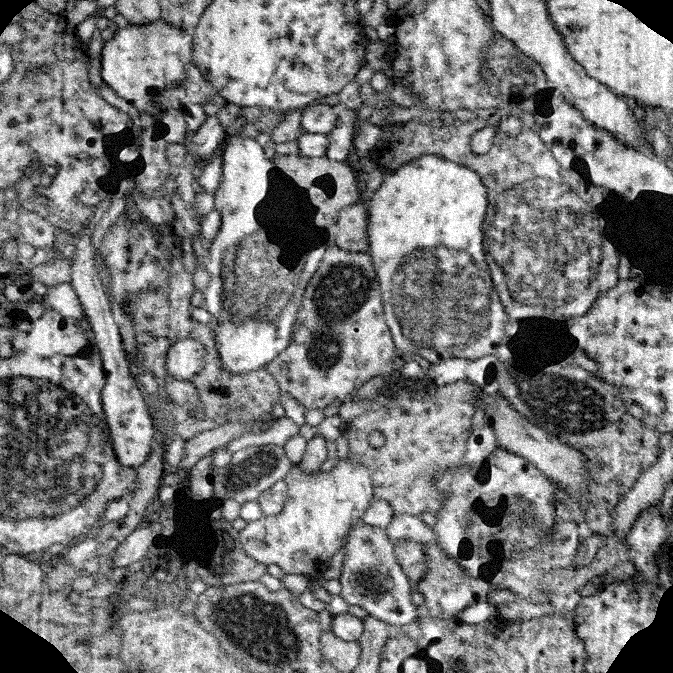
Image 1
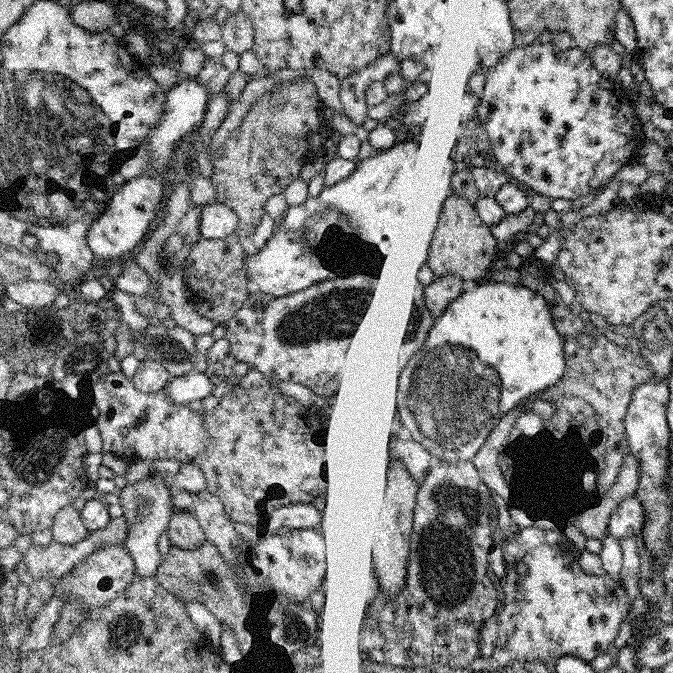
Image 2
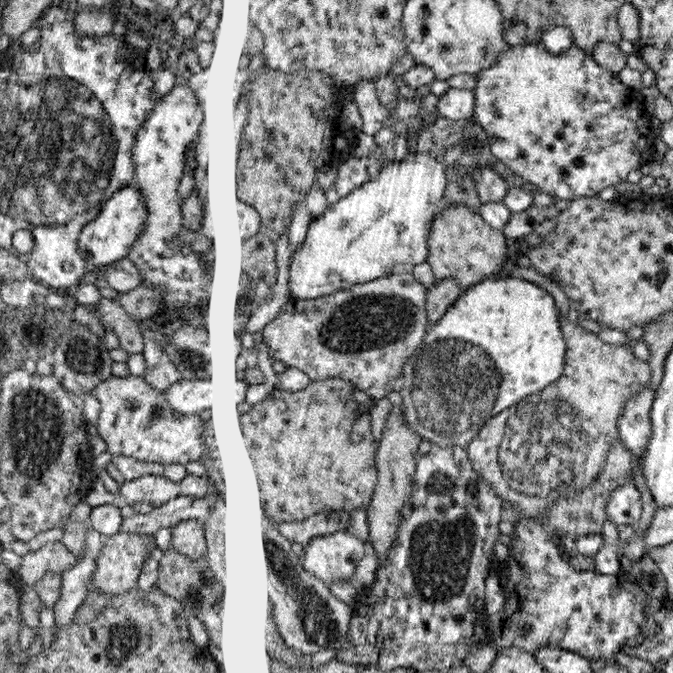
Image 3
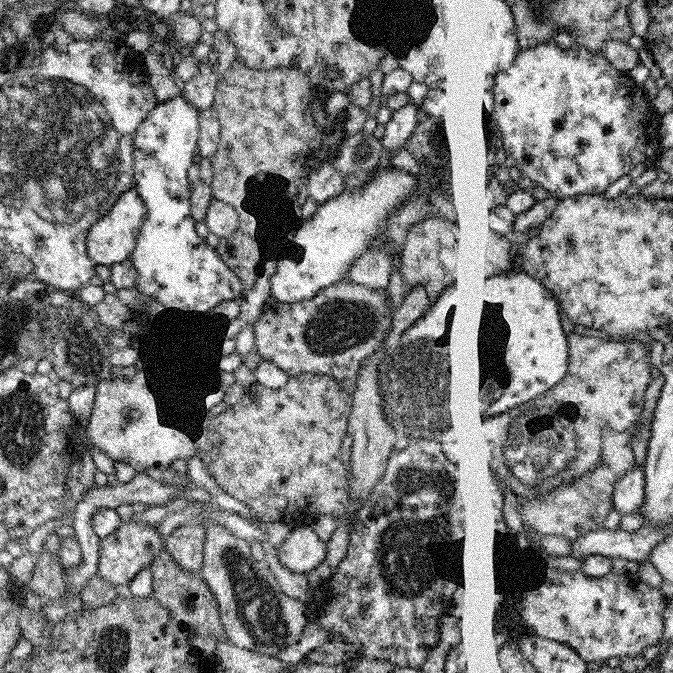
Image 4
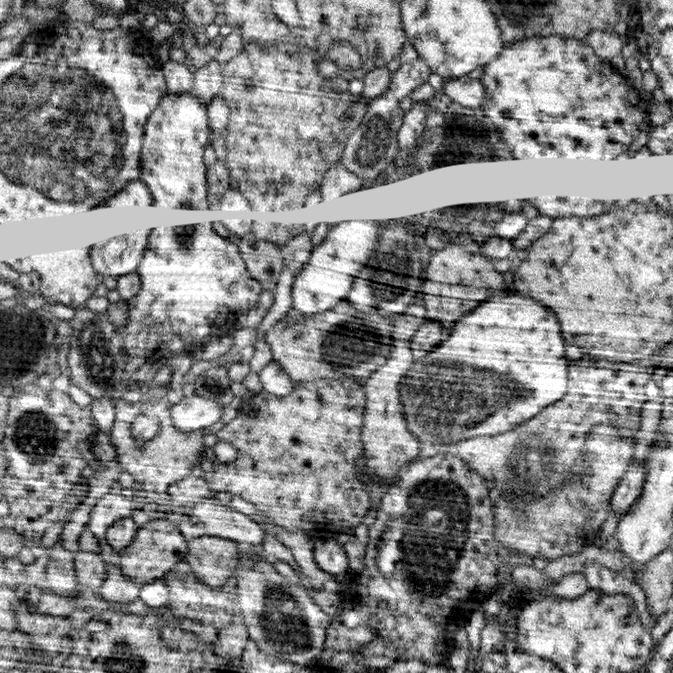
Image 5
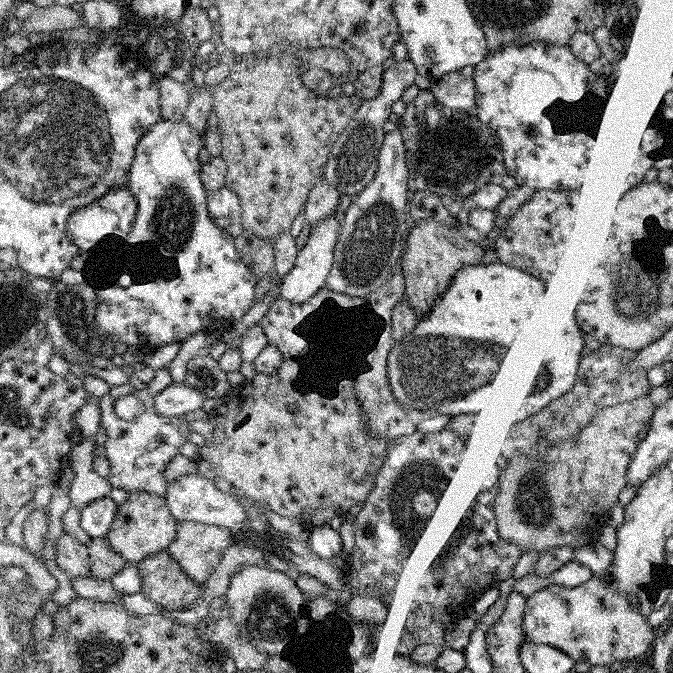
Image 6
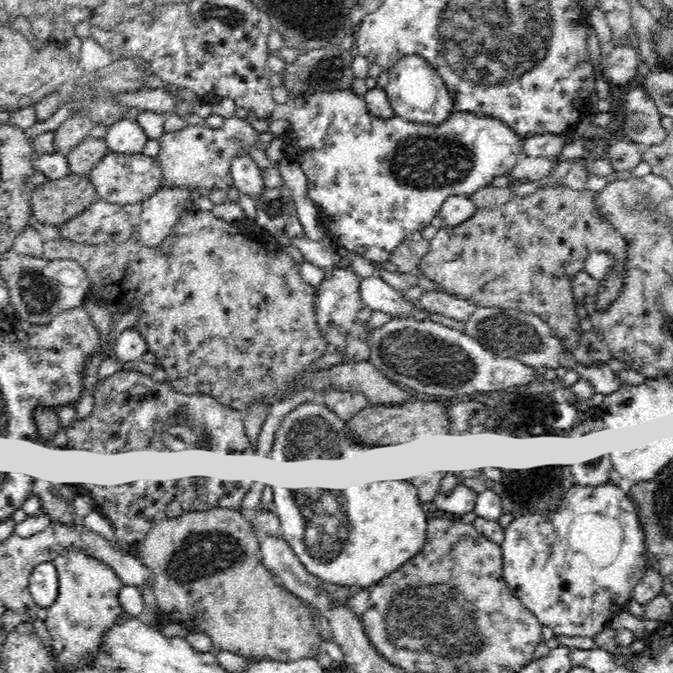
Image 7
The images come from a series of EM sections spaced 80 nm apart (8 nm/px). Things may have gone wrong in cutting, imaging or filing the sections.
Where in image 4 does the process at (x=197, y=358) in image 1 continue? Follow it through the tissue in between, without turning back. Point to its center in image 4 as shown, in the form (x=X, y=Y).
(x=222, y=220)

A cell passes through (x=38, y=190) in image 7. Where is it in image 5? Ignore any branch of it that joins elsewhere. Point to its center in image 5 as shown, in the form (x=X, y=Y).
(x=192, y=599)

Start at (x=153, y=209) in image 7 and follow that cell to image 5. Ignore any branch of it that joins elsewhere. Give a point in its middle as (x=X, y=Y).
(x=209, y=519)

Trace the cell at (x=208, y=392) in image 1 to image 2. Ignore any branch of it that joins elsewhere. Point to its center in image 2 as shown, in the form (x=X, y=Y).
(x=214, y=275)

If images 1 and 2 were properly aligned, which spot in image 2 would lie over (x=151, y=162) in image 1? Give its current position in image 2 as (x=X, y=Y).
(x=359, y=82)

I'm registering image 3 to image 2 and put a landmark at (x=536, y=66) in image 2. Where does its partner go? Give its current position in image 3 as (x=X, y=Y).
(x=530, y=64)

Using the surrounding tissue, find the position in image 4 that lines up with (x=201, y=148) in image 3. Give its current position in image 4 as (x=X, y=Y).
(x=202, y=149)

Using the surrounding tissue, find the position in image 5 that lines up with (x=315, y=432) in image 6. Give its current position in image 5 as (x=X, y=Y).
(x=324, y=450)

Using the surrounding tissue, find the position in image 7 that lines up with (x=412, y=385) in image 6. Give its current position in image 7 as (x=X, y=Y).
(x=292, y=423)

